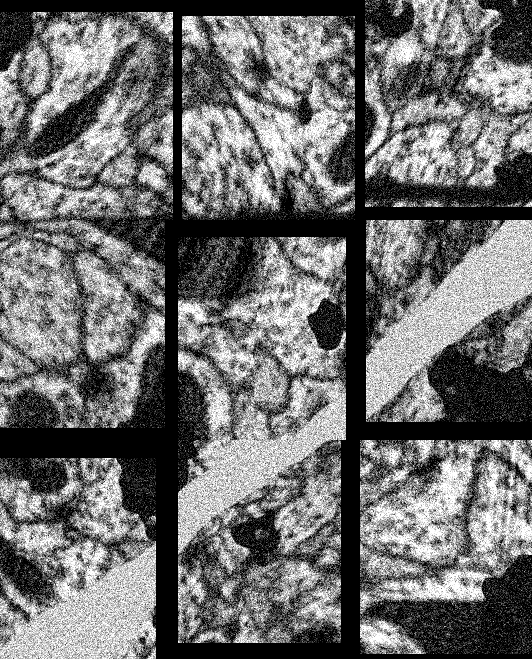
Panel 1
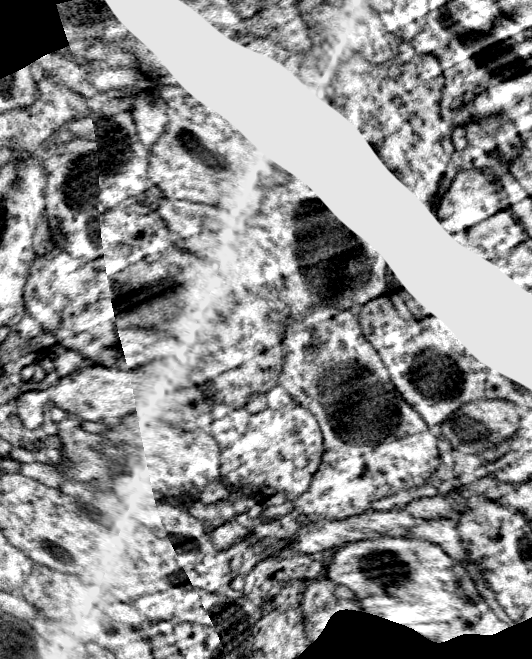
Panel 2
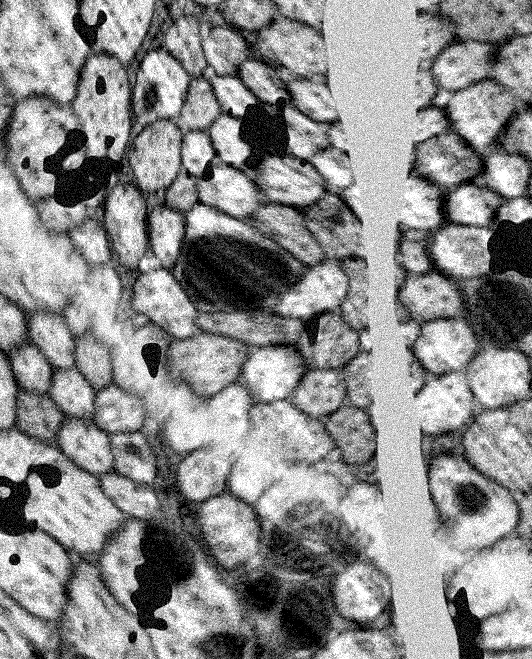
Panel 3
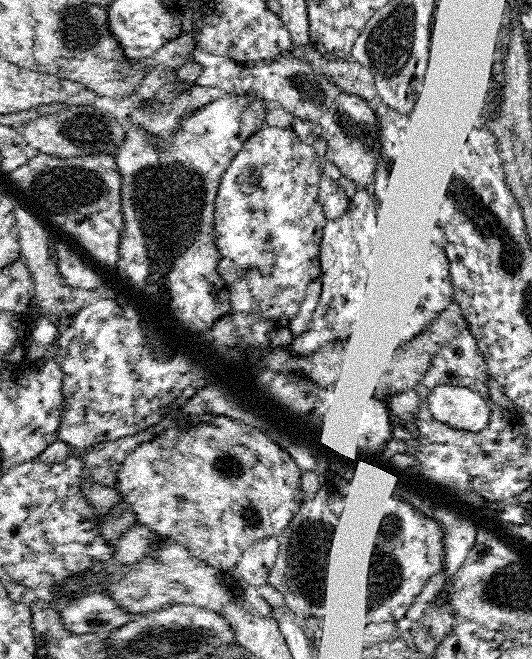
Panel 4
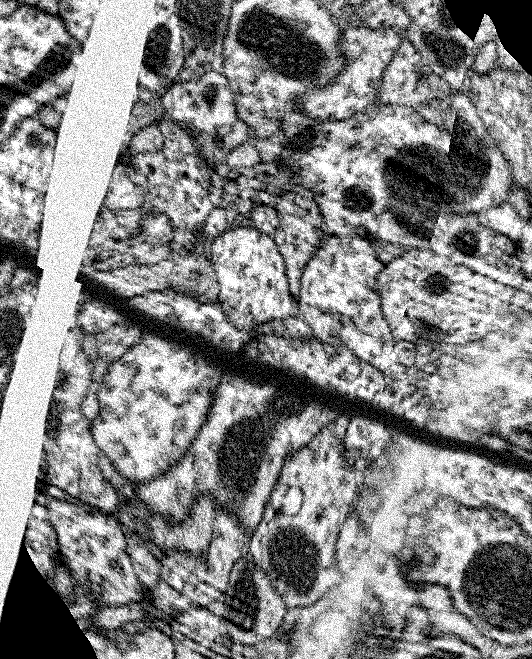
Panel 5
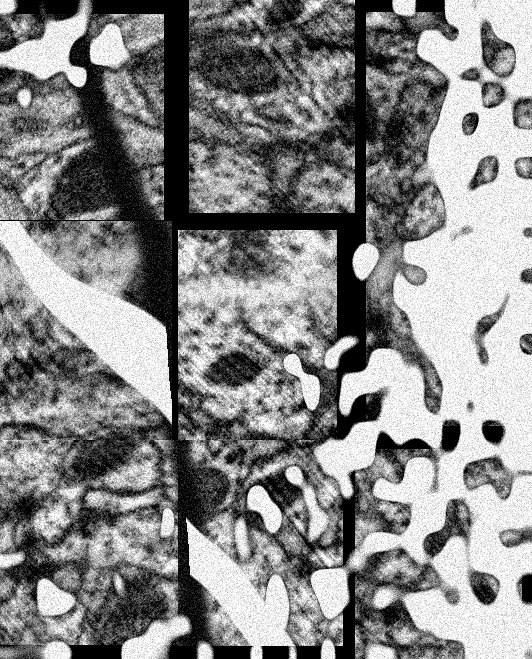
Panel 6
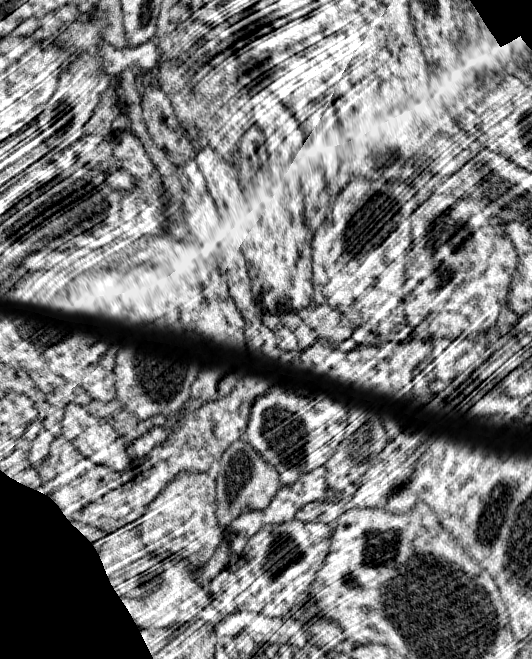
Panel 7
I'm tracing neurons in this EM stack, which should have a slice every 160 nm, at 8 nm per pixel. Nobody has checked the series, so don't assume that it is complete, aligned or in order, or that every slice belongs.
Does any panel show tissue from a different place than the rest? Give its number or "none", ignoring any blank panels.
3

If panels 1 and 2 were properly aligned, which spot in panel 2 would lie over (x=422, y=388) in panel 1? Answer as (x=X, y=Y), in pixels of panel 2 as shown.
(x=168, y=460)

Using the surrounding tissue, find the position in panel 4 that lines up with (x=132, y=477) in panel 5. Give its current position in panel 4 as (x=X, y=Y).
(x=255, y=116)

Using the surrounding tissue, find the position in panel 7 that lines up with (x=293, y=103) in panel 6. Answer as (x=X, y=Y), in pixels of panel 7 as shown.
(x=137, y=210)

